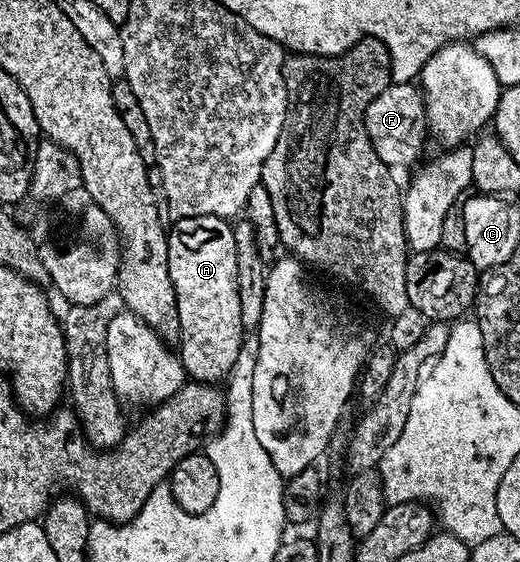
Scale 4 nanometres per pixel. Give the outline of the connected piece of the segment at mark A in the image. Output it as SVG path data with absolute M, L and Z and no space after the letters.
M215 215L179 217L172 224L173 229L171 225L168 230L167 259L179 307L181 365L194 381L221 383L221 380L236 367L237 360L241 357L241 344L247 340L243 319L239 319L239 279L233 225L226 218Z

